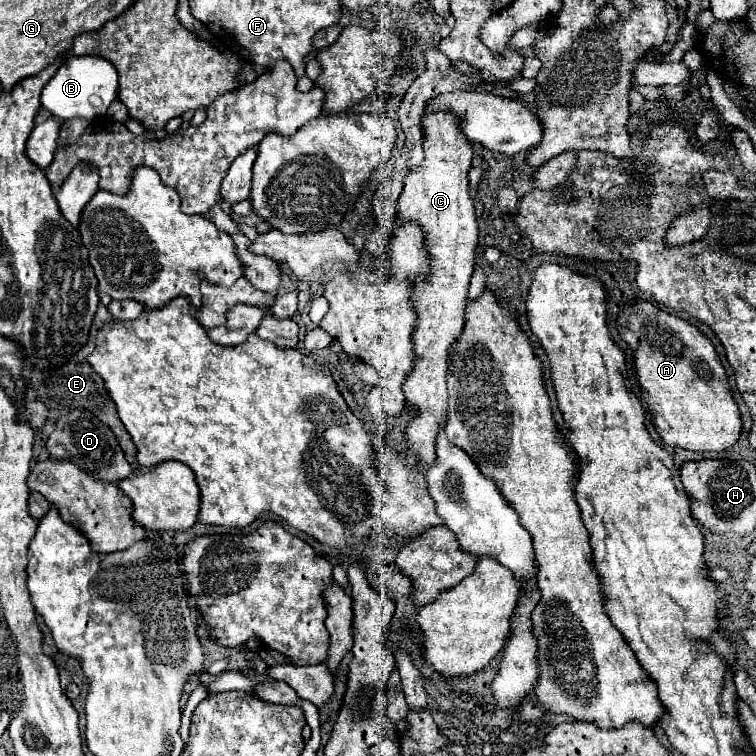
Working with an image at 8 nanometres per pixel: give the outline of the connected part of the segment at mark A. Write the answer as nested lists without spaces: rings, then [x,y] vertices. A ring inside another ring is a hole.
[[[639,301],[617,319],[623,341],[635,351],[635,371],[647,393],[651,421],[671,447],[689,451],[729,451],[741,437],[743,417],[713,343],[691,323]]]

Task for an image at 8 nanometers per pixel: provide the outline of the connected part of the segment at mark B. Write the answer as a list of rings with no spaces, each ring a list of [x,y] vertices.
[[[83,55],[67,57],[57,73],[49,79],[41,93],[41,105],[61,121],[69,119],[87,119],[93,121],[103,117],[111,101],[117,99],[117,69],[103,57]]]

